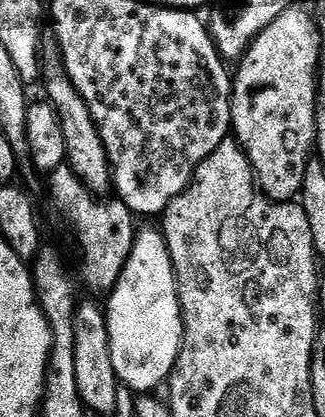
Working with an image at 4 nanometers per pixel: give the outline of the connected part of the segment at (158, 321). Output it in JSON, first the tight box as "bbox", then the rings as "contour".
{"bbox":[105,230,183,394],"contour":[[[155,230],[155,232],[140,231],[135,237],[135,251],[132,252],[129,259],[127,259],[126,266],[123,267],[121,278],[111,289],[109,295],[106,297],[105,313],[107,317],[108,332],[109,332],[109,349],[113,358],[113,369],[116,370],[116,378],[124,389],[132,388],[135,394],[151,394],[154,393],[154,388],[159,383],[166,381],[171,375],[173,366],[177,362],[177,354],[179,348],[183,345],[183,312],[179,309],[179,291],[175,285],[175,271],[173,270],[173,262],[169,258],[167,251],[167,243],[163,240],[162,231]]]}

